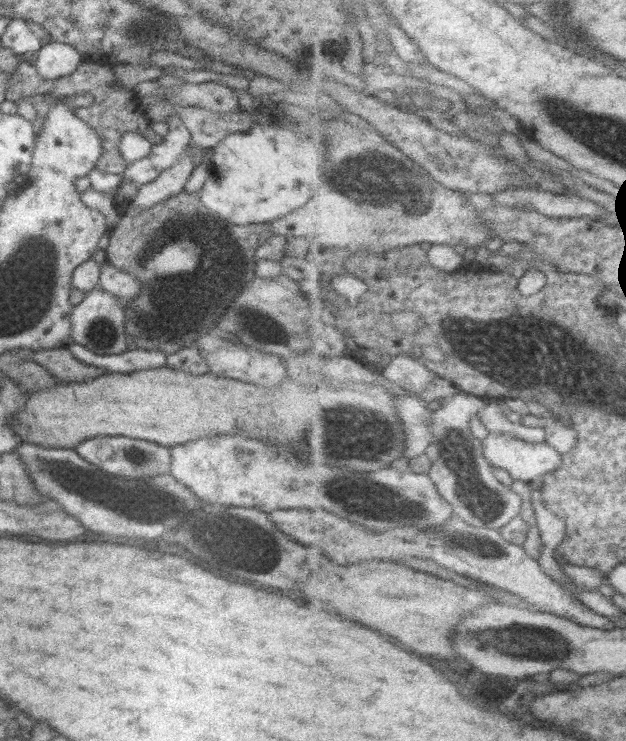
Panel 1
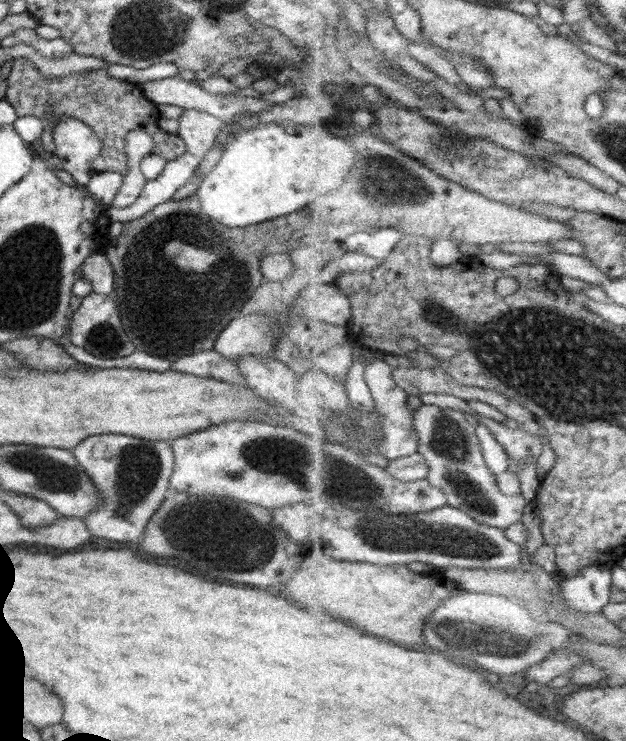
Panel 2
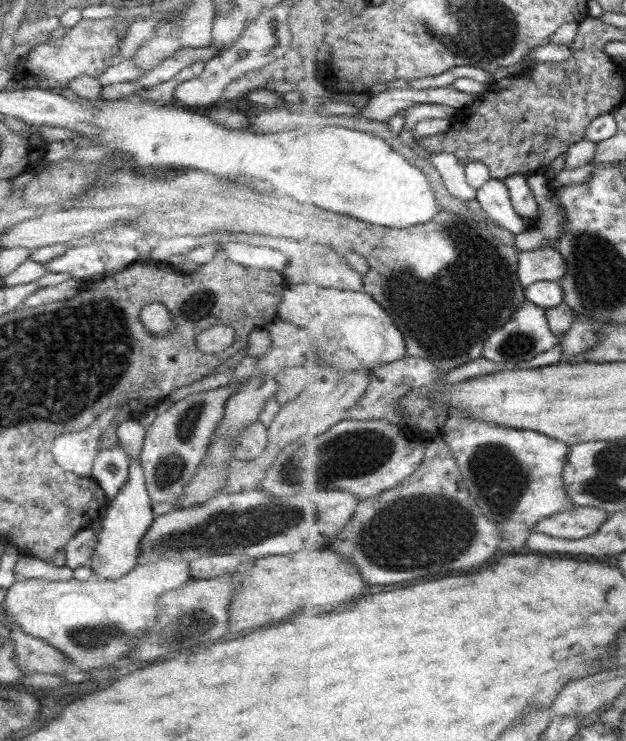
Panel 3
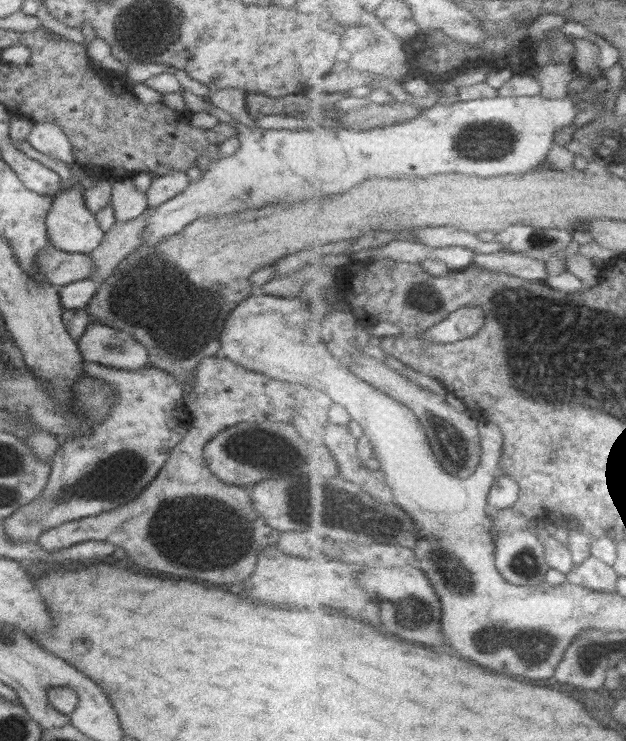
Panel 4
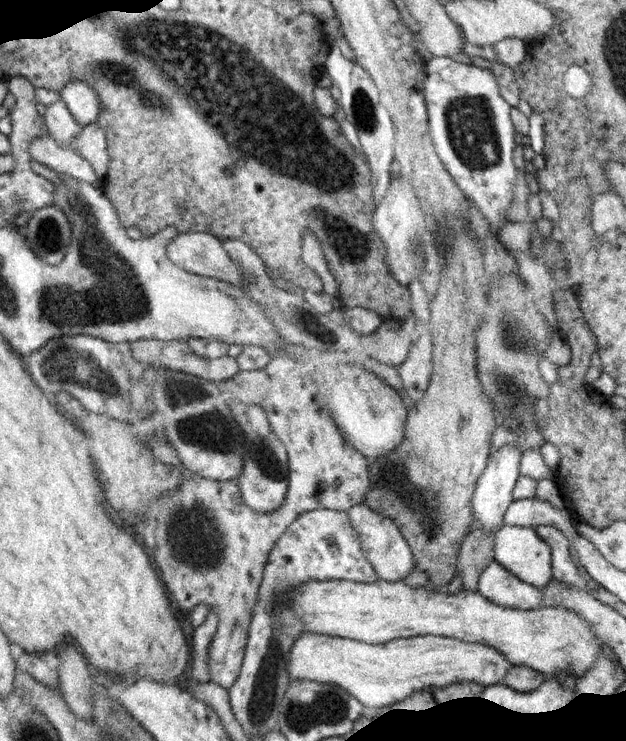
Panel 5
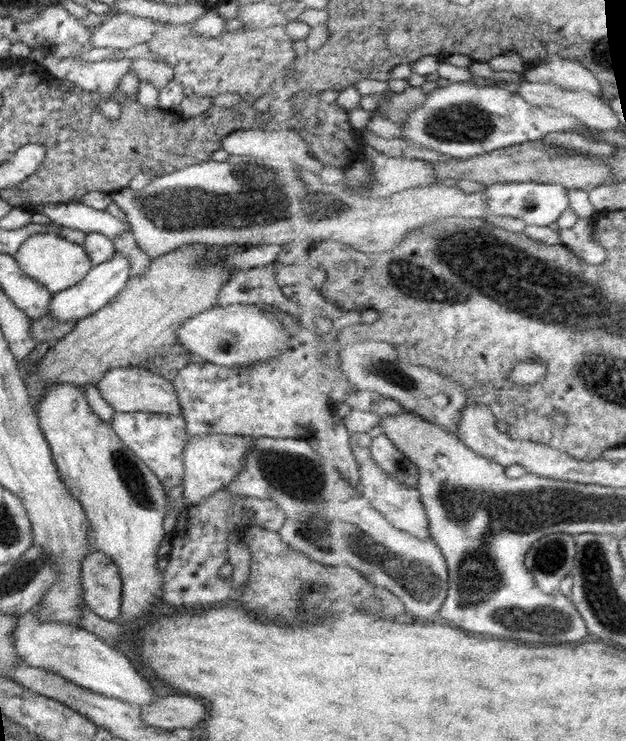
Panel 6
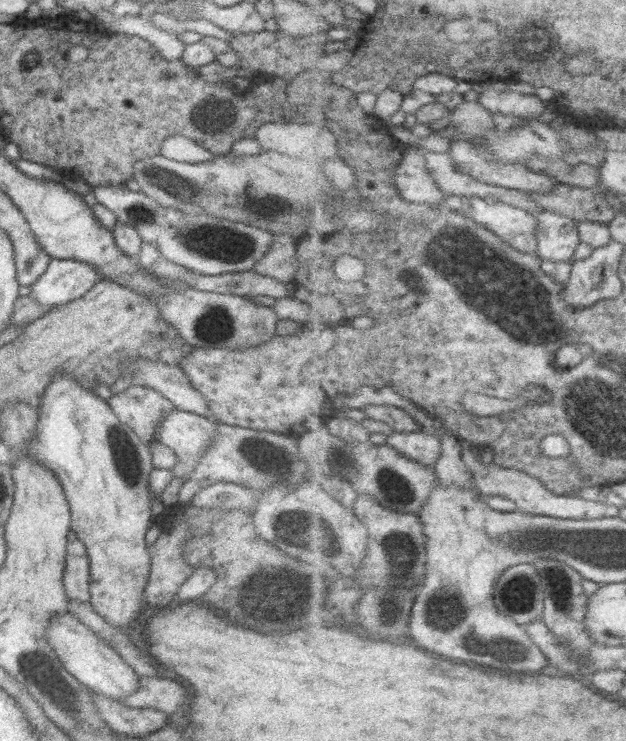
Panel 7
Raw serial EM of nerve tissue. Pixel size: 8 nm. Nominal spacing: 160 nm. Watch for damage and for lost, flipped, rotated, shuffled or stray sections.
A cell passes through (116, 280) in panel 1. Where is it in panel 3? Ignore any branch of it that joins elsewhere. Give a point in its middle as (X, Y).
(546, 264)

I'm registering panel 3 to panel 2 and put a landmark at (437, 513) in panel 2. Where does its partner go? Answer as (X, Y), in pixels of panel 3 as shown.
(188, 513)

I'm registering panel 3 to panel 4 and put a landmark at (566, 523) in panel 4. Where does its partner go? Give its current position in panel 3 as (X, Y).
(59, 523)

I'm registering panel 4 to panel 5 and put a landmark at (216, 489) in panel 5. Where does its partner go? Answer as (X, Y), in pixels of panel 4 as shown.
(232, 500)

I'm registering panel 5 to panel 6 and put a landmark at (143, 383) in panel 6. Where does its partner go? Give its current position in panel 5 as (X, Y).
(376, 528)

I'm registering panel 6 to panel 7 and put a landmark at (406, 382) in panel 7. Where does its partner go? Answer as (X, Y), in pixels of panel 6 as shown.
(407, 370)

